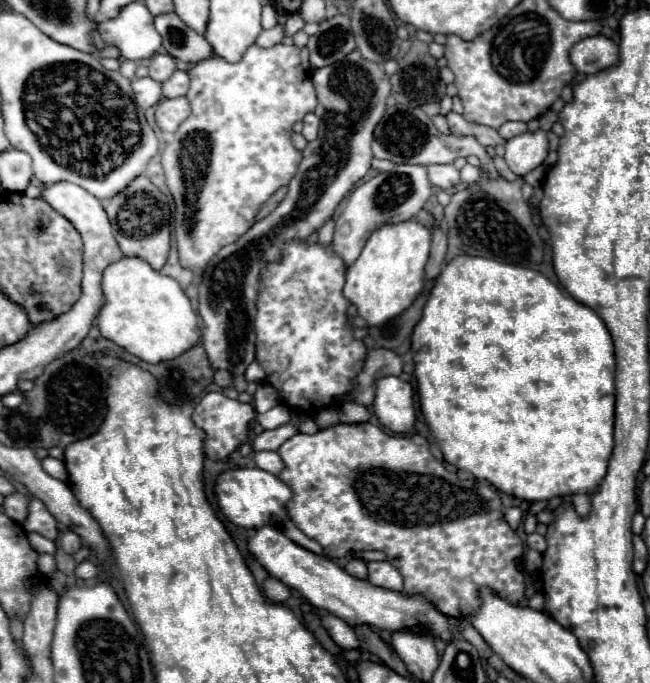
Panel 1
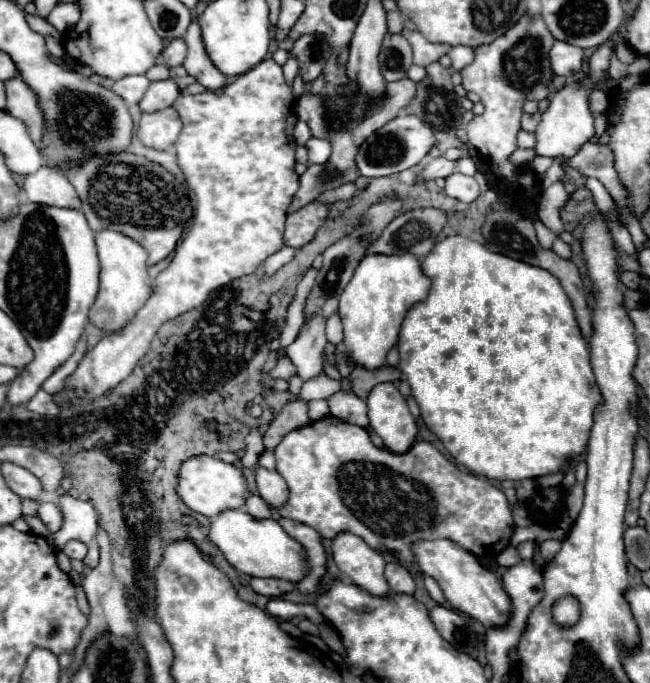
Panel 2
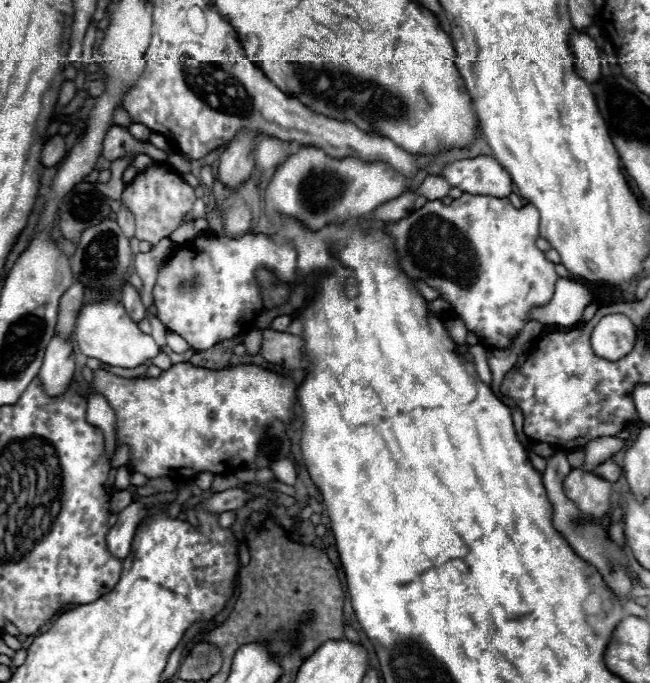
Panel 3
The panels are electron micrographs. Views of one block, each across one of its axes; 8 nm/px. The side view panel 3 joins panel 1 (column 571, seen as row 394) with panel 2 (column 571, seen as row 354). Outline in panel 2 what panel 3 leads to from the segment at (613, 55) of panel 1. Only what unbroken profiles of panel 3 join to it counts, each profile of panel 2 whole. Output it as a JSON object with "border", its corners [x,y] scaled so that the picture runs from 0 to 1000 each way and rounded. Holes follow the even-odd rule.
{"border":[[[852,61],[849,73],[846,73],[846,91],[849,91],[849,102],[858,111],[880,111],[886,105],[895,102],[895,91],[902,88],[902,79],[895,70],[886,70],[880,64],[868,64],[868,61]]]}

